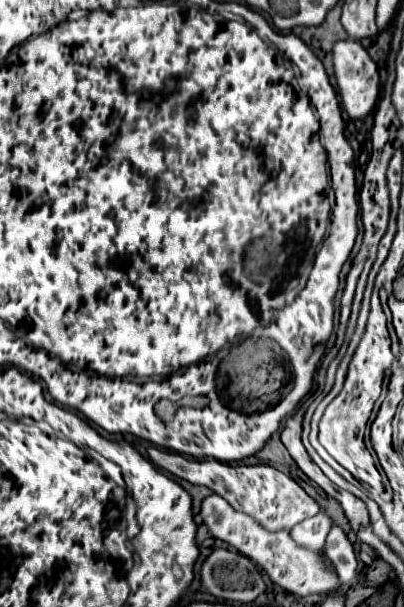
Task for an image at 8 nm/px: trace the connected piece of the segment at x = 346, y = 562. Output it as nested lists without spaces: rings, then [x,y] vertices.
[[[333,525],[327,543],[325,543],[329,559],[335,563],[339,579],[343,585],[351,585],[357,575],[357,557],[353,553],[353,545],[349,543],[347,535]]]

